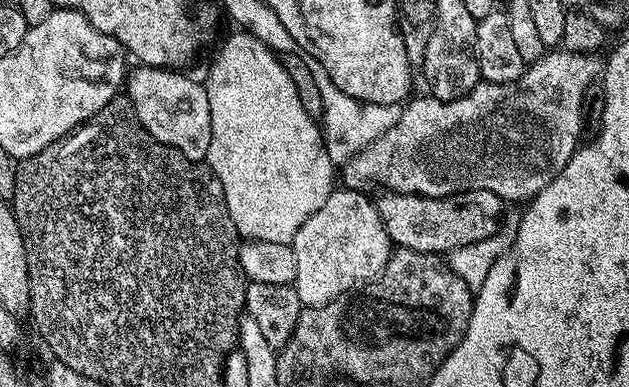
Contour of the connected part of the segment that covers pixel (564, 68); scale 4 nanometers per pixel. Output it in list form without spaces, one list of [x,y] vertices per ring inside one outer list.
[[[552,48],[545,52],[537,62],[531,63],[525,69],[524,74],[518,76],[518,80],[513,82],[494,84],[482,80],[473,90],[466,92],[466,96],[455,98],[449,102],[443,102],[431,96],[413,97],[401,109],[394,128],[382,132],[382,136],[378,136],[378,140],[371,142],[365,150],[358,152],[349,162],[344,163],[342,167],[343,185],[349,190],[360,190],[363,187],[363,182],[377,182],[378,185],[384,186],[380,188],[394,194],[421,194],[427,198],[445,198],[451,194],[461,194],[467,190],[485,190],[486,192],[494,192],[508,204],[516,201],[520,201],[520,204],[527,203],[535,194],[542,192],[542,188],[546,188],[546,184],[550,184],[550,180],[554,180],[558,176],[558,172],[562,172],[562,168],[566,168],[566,164],[578,149],[578,143],[581,141],[581,139],[579,140],[580,134],[582,135],[582,96],[587,86],[593,85],[602,74],[601,59],[599,62],[596,57],[595,53],[575,54],[563,48]]]

